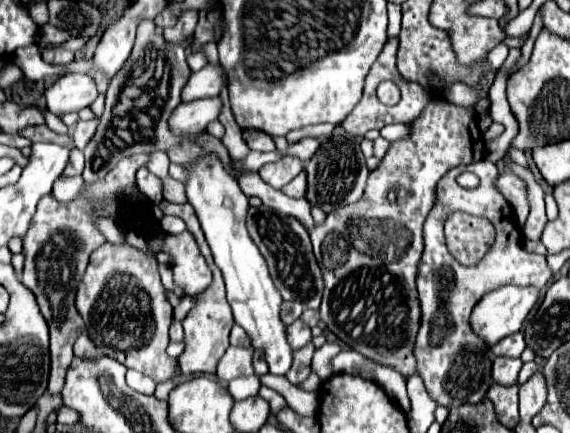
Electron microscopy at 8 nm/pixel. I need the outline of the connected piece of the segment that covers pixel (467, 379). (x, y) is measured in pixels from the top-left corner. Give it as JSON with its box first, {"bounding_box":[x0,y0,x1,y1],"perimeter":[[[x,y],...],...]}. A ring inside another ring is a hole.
{"bounding_box":[414,161,552,407],"perimeter":[[[482,161],[450,169],[436,187],[436,202],[424,223],[424,253],[418,265],[416,285],[422,307],[420,331],[414,343],[414,357],[418,365],[418,375],[422,377],[430,397],[442,407],[458,407],[462,403],[478,403],[484,399],[492,377],[490,377],[490,349],[472,331],[468,319],[472,307],[490,291],[502,285],[518,287],[538,287],[542,289],[552,273],[548,269],[546,257],[530,255],[522,249],[522,235],[518,221],[514,217],[508,201],[498,193],[496,167],[482,167]],[[464,171],[478,175],[480,185],[476,189],[464,189],[456,183],[456,177]],[[463,211],[488,219],[496,229],[494,247],[488,249],[486,257],[474,267],[474,271],[464,271],[464,267],[444,249],[444,224],[448,215]]]}

